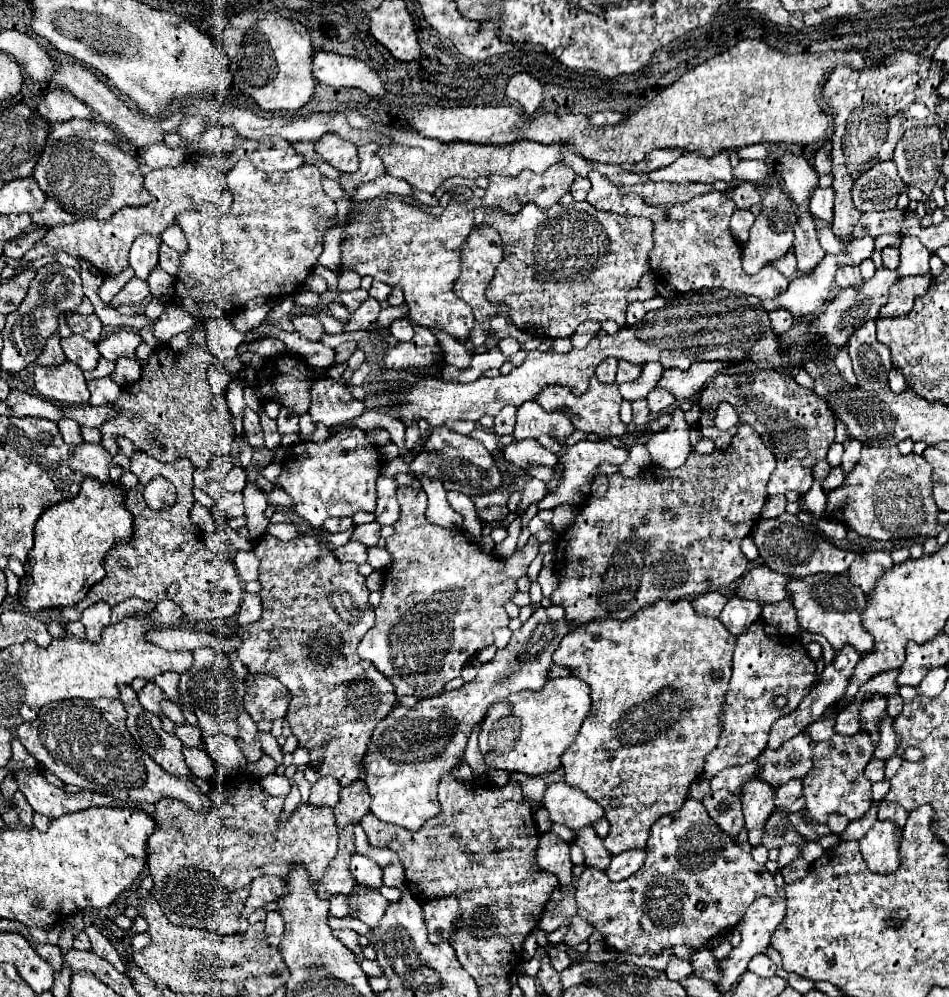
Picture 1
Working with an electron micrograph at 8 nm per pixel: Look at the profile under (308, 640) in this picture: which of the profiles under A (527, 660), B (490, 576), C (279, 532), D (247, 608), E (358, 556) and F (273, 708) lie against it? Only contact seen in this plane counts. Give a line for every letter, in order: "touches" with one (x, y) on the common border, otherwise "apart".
A: touches (371, 735)
B: touches (370, 660)
C: touches (282, 539)
D: touches (260, 614)
E: touches (342, 562)
F: touches (283, 686)

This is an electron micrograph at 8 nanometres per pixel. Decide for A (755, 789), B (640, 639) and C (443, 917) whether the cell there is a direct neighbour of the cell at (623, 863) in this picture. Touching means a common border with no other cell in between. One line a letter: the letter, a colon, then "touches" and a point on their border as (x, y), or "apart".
A: apart
B: touches (628, 850)
C: apart

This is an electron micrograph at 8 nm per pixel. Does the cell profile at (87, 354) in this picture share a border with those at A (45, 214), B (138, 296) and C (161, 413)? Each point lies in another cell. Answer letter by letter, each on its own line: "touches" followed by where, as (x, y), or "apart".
A: apart
B: apart
C: apart

